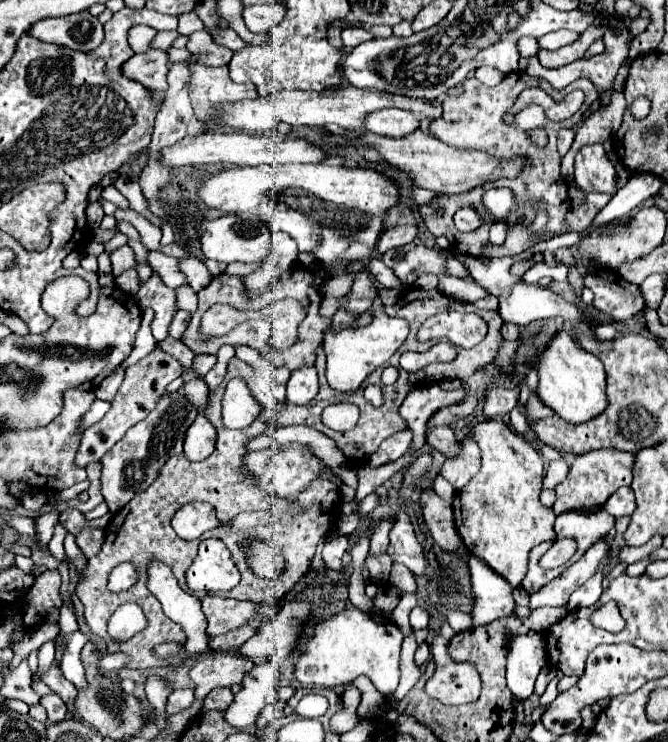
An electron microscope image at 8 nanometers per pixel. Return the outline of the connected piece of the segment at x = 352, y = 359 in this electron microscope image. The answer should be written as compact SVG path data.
M353 273L355 275L355 283L353 289L347 297L353 299L371 299L373 305L373 321L367 327L351 327L351 329L343 329L339 333L331 333L325 331L323 337L323 345L325 345L325 353L327 353L327 383L331 385L331 389L347 393L347 391L357 391L361 387L361 383L381 365L385 365L391 355L403 345L403 339L407 339L409 333L409 325L405 319L399 317L387 317L387 313L383 313L383 303L377 297L377 289L371 281L371 277L367 273Z

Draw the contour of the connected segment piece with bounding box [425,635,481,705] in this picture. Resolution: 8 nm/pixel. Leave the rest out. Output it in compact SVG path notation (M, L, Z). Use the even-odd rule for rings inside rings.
M441 635L431 641L431 655L435 659L435 673L427 681L427 695L441 703L469 703L481 693L481 679L473 663L459 663L447 655L447 639Z

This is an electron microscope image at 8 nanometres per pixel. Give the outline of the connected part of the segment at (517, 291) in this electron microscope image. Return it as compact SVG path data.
M566 233L549 241L538 243L523 251L523 253L513 255L513 257L473 257L473 255L463 255L463 253L453 251L453 249L441 249L441 247L435 247L435 249L441 251L441 253L451 251L455 255L455 259L459 259L465 265L473 283L477 283L489 295L495 295L499 299L499 315L503 319L502 337L504 340L515 340L519 337L519 327L525 327L525 325L529 325L531 321L537 321L537 319L563 317L563 321L567 321L567 325L577 325L577 323L583 321L583 313L573 303L567 303L563 297L559 297L551 287L543 287L539 283L527 283L521 277L515 277L515 275L509 273L509 267L513 267L515 263L532 256L533 252L543 253L546 250L555 251L563 246L573 246L579 243L580 238L579 233Z

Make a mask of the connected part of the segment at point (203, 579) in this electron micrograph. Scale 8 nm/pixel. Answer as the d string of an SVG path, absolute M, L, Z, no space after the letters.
M203 539L199 555L187 569L187 587L191 591L229 591L239 583L241 575L231 559L229 549L219 539Z

